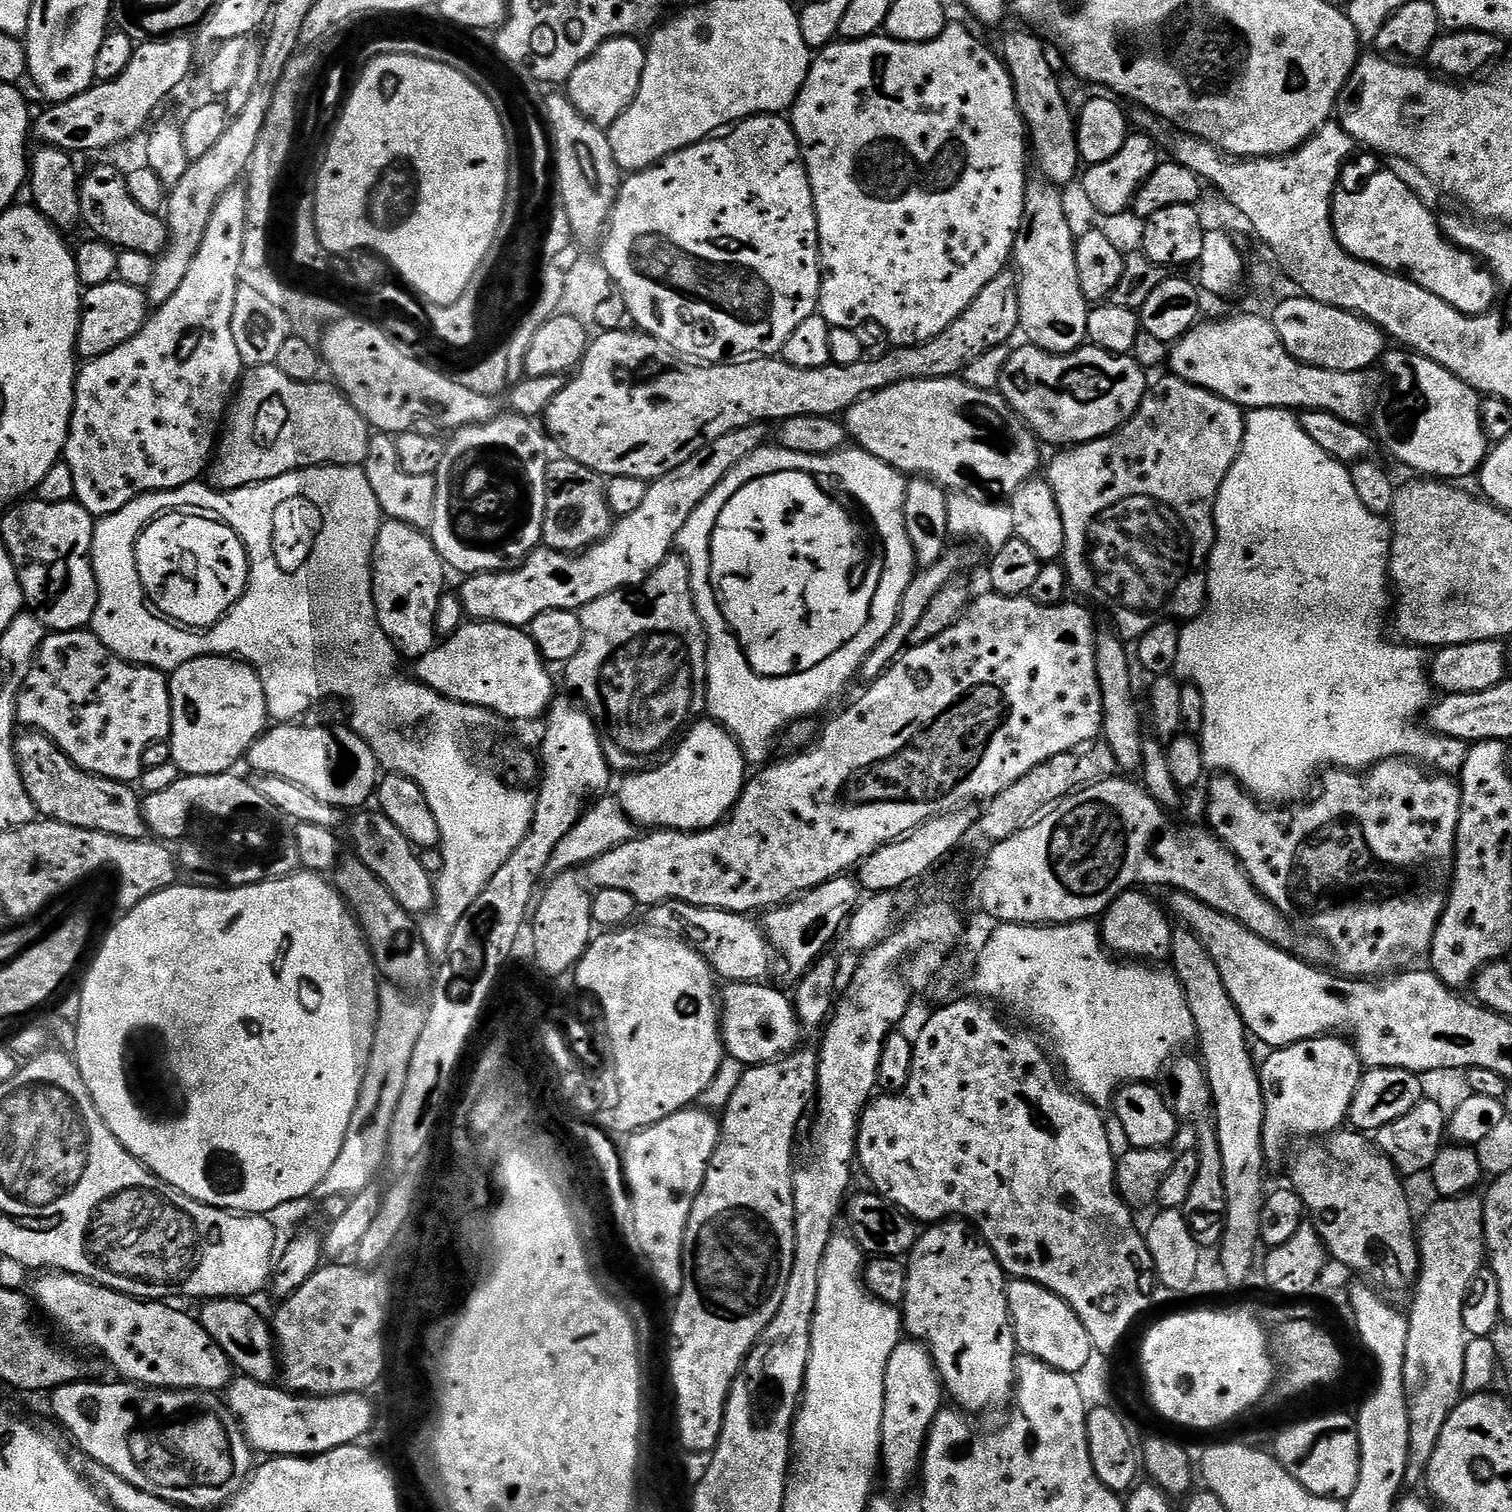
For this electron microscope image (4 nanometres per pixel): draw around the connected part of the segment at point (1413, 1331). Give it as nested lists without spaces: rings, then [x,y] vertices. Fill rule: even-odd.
[[[1476,1194],[1437,1199],[1437,1203],[1425,1214],[1418,1224],[1417,1243],[1420,1249],[1420,1273],[1414,1286],[1414,1300],[1408,1309],[1408,1332],[1406,1365],[1403,1366],[1403,1380],[1409,1398],[1410,1414],[1410,1458],[1406,1472],[1427,1473],[1430,1458],[1437,1448],[1442,1426],[1460,1404],[1464,1396],[1465,1354],[1469,1336],[1462,1320],[1463,1308],[1470,1294],[1471,1284],[1484,1268],[1487,1257],[1484,1228],[1484,1201]]]

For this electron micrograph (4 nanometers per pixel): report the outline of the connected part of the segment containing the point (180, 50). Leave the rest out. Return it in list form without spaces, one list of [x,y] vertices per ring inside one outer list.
[[[177,34],[173,35],[171,38],[148,38],[143,42],[137,43],[132,49],[130,66],[126,66],[126,70],[117,78],[117,80],[106,80],[103,82],[93,83],[92,87],[85,90],[85,92],[83,92],[82,94],[78,94],[74,98],[70,98],[69,100],[62,102],[61,104],[52,104],[51,106],[48,106],[48,109],[46,109],[45,112],[37,118],[37,120],[35,117],[35,139],[37,136],[37,138],[40,139],[39,143],[49,148],[62,148],[65,150],[77,150],[76,148],[81,148],[81,150],[84,152],[104,152],[107,150],[107,148],[114,147],[115,144],[126,143],[127,140],[131,138],[131,136],[138,135],[140,131],[142,131],[141,133],[143,133],[145,129],[149,127],[150,121],[153,119],[153,117],[151,118],[152,111],[154,111],[155,108],[158,107],[159,104],[162,103],[163,100],[166,99],[167,96],[170,95],[171,92],[174,91],[175,88],[178,87],[179,84],[182,83],[183,80],[186,79],[187,76],[192,72],[192,64],[194,65],[194,44],[193,41],[189,39],[189,37],[188,40],[186,37],[188,36],[184,34]]]

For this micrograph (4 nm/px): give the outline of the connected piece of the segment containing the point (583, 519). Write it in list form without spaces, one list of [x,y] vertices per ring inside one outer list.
[[[553,459],[548,466],[548,493],[542,540],[555,552],[575,554],[606,539],[612,530],[614,517],[611,506],[608,505],[605,477],[573,460],[559,459]]]

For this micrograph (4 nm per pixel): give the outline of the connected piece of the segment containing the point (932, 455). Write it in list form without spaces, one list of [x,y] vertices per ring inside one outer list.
[[[943,376],[933,380],[907,380],[863,396],[843,413],[842,423],[851,439],[864,451],[901,474],[935,480],[952,492],[970,492],[984,498],[1011,498],[1037,475],[1041,441],[999,391],[978,390],[963,378]]]

